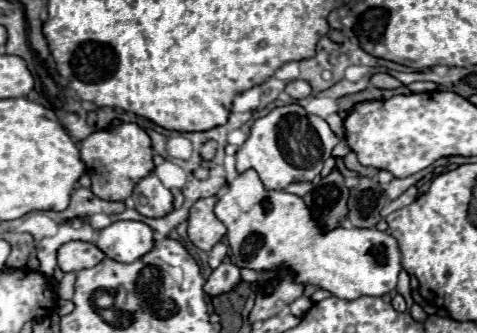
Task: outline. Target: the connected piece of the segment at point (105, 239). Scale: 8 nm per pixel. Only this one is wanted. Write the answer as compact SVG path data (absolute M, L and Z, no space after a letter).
M116 221L98 231L96 245L106 257L120 263L132 263L154 247L154 231L142 221Z

